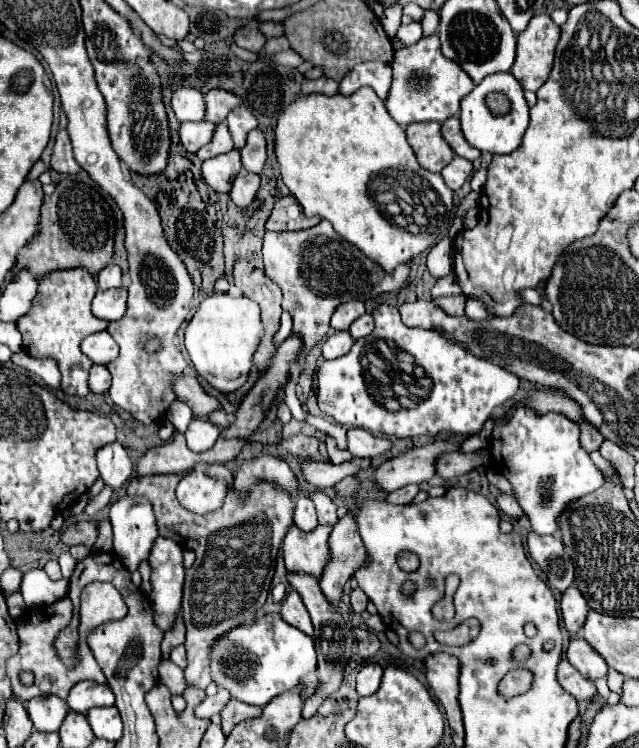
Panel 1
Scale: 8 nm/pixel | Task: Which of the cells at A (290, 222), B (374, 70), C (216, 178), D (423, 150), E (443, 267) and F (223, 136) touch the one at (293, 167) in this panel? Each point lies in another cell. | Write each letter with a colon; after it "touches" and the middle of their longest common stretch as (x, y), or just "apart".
A: touches (302, 208)
B: touches (360, 88)
C: apart
D: touches (415, 155)
E: touches (435, 243)
F: apart

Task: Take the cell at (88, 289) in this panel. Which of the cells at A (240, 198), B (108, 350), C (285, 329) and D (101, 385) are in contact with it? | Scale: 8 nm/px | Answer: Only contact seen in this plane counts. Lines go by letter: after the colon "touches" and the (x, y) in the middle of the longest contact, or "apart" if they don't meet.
A: apart
B: touches (83, 339)
C: apart
D: touches (88, 378)

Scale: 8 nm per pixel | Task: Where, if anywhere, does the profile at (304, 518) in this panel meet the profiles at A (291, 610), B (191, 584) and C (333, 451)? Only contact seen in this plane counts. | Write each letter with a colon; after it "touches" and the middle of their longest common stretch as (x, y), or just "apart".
A: apart
B: touches (293, 510)
C: apart

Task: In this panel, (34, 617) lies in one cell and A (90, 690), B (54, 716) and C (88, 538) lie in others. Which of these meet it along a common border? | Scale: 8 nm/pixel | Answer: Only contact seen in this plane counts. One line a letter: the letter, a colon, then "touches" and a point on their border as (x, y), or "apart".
A: touches (83, 680)
B: touches (45, 695)
C: apart

